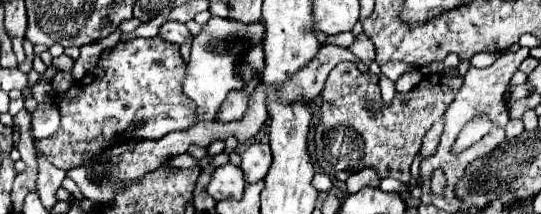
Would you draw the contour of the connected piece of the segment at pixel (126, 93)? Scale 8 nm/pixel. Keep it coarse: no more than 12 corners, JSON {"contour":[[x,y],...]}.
{"contour":[[159,36],[119,42],[65,94],[37,140],[53,166],[119,134],[155,140],[199,122],[185,62]]}

